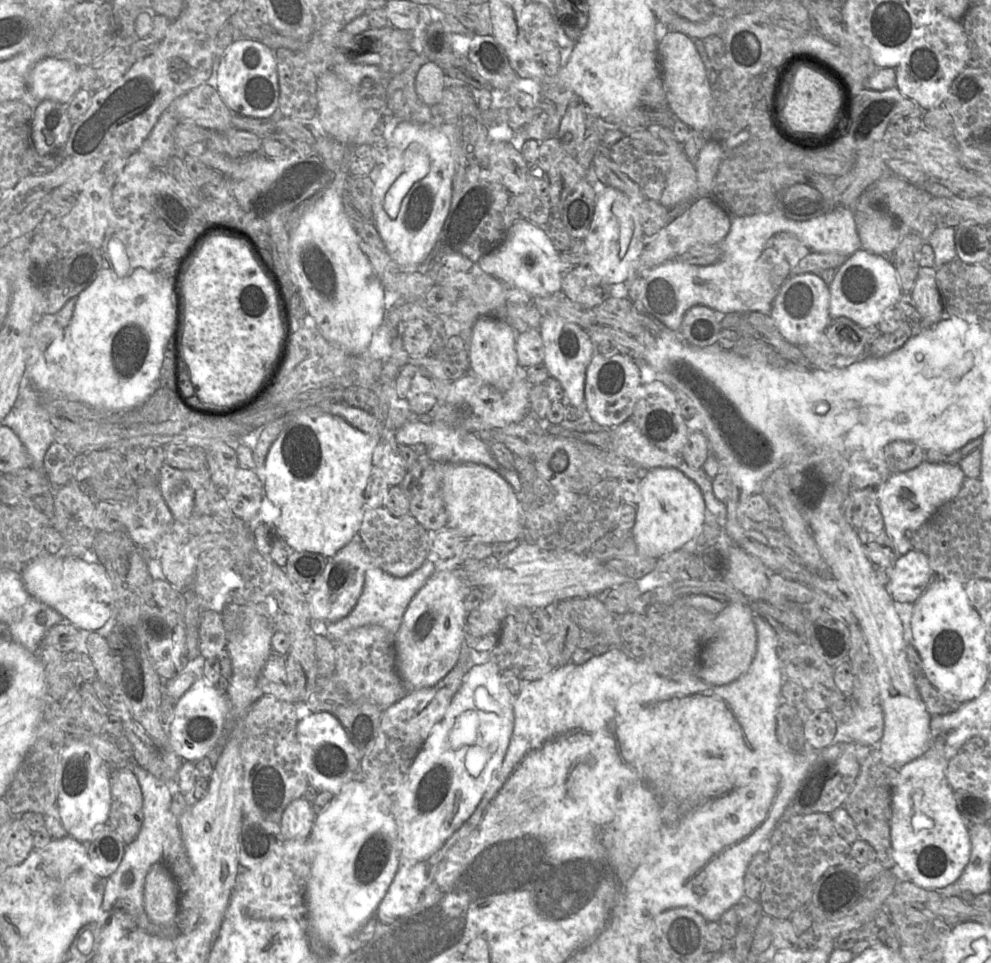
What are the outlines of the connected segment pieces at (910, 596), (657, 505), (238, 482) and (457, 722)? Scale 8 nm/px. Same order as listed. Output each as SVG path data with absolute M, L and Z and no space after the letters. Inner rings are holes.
M910 549L894 563L891 578L885 586L894 601L914 603L933 580L927 557Z
M678 469L647 470L641 479L640 492L641 500L636 505L636 520L631 532L643 555L660 558L682 548L698 535L707 520L708 512L700 488Z
M238 467L225 499L233 515L244 522L251 521L263 496L263 486L255 470Z
M490 661L472 666L467 672L461 687L453 697L443 719L432 730L418 754L414 758L405 780L393 794L392 814L397 826L400 865L403 862L419 862L435 854L444 843L470 818L481 802L493 775L500 767L505 757L514 726L514 697L501 681L498 666Z

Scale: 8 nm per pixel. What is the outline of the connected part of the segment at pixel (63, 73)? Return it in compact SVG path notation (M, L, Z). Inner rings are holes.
M46 57L31 70L28 91L35 101L53 100L67 105L81 89L78 66L56 57Z

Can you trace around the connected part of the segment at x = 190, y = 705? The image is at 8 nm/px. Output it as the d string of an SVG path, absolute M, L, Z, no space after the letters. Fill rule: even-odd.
M202 675L196 677L191 687L174 703L173 719L168 729L172 748L183 761L195 763L206 757L219 742L227 717L226 694L218 691Z

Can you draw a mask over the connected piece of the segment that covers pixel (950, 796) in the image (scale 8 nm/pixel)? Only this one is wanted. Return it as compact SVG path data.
M942 738L931 743L920 757L898 769L892 792L891 846L895 866L898 866L915 885L924 889L941 889L955 882L970 857L969 831L956 807L953 791L946 779L944 743Z

